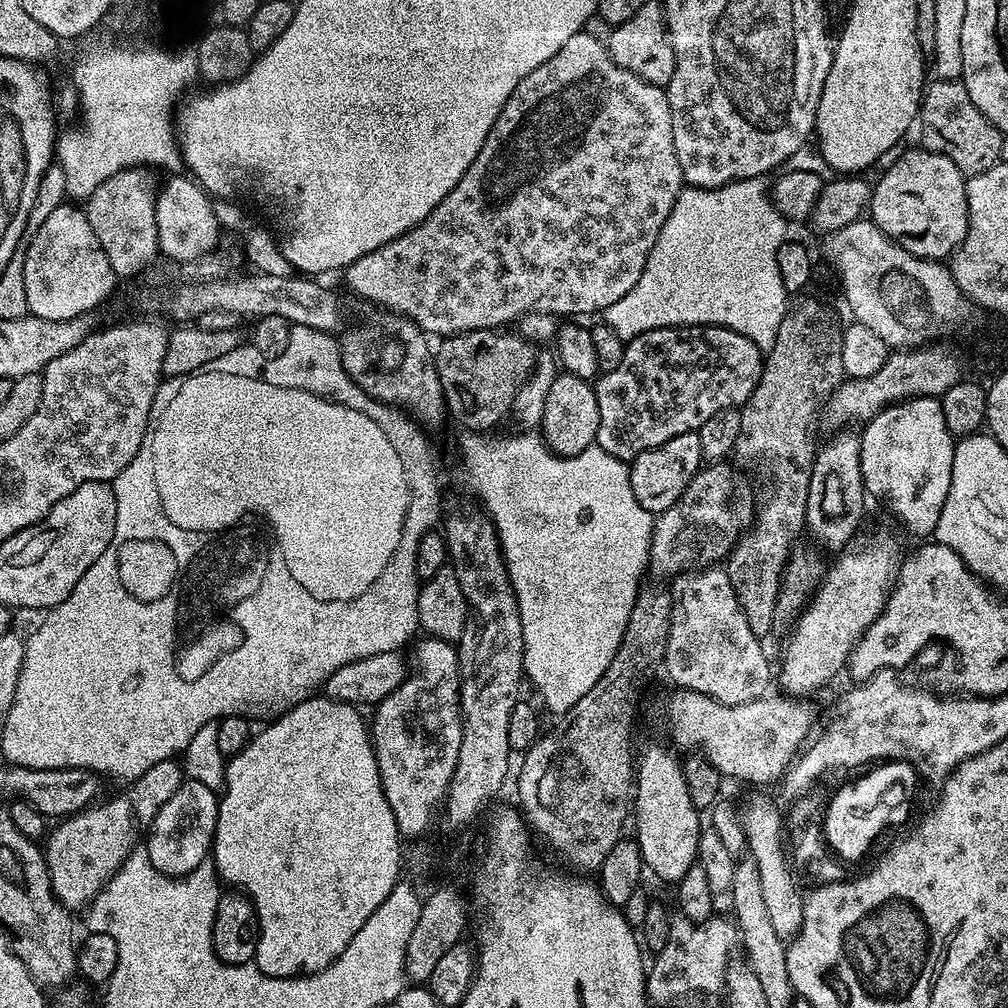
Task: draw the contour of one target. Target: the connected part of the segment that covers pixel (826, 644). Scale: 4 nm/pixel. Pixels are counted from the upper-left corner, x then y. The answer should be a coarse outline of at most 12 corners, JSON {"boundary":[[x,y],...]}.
{"boundary":[[888,532],[829,563],[788,632],[778,684],[812,698],[845,671],[900,573]]}

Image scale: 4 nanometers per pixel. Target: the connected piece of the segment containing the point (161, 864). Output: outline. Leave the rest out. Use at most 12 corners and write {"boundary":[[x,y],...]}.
{"boundary":[[188,780],[152,817],[146,855],[167,876],[209,859],[218,796]]}

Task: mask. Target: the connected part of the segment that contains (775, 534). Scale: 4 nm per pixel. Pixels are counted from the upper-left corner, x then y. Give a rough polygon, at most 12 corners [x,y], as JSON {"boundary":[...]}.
{"boundary":[[793,303],[739,409],[768,483],[726,557],[759,637],[805,531],[816,419],[844,383],[842,323]]}

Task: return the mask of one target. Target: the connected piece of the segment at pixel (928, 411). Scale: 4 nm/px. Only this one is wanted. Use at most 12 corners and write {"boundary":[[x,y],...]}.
{"boundary":[[935,396],[860,436],[865,491],[931,537],[956,441]]}

